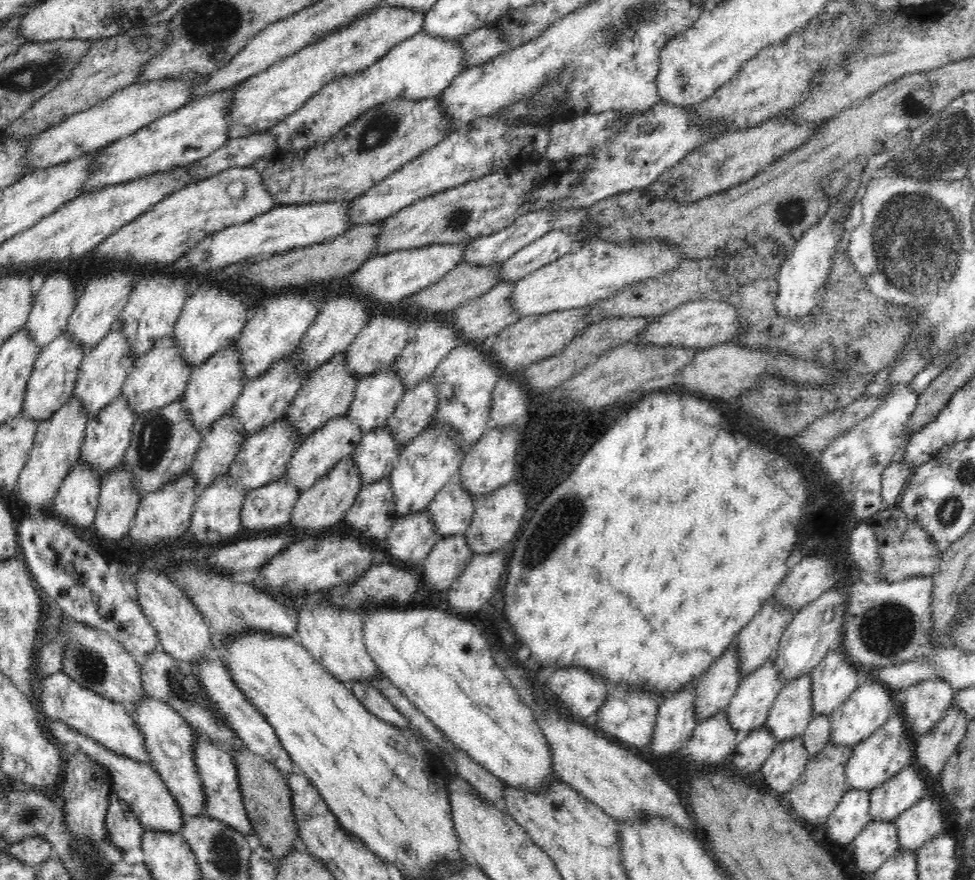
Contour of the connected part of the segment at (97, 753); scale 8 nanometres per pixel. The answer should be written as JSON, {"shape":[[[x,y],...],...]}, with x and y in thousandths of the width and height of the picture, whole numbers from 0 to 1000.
{"shape":[[[47,816],[47,823],[53,834],[53,839],[57,845],[63,848],[78,843],[80,850],[78,853],[84,853],[88,858],[92,858],[92,863],[102,870],[109,873],[114,883],[115,903],[123,907],[123,910],[129,911],[137,926],[142,928],[144,936],[149,943],[163,944],[166,947],[184,947],[187,942],[189,930],[182,914],[181,907],[171,898],[169,890],[163,883],[155,868],[142,866],[135,861],[119,857],[108,848],[101,845],[96,840],[86,836],[77,830],[74,830],[65,820],[57,820],[51,816]]]}

